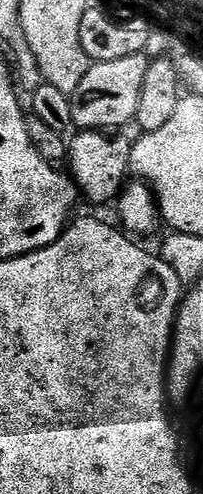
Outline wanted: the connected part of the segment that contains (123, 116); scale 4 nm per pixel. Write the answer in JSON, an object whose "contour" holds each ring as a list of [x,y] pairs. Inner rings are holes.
{"contour":[[[143,54],[122,57],[122,61],[92,63],[77,91],[70,96],[73,124],[84,131],[103,132],[108,129],[106,127],[119,129],[127,122],[135,120],[149,62],[148,55]]]}

